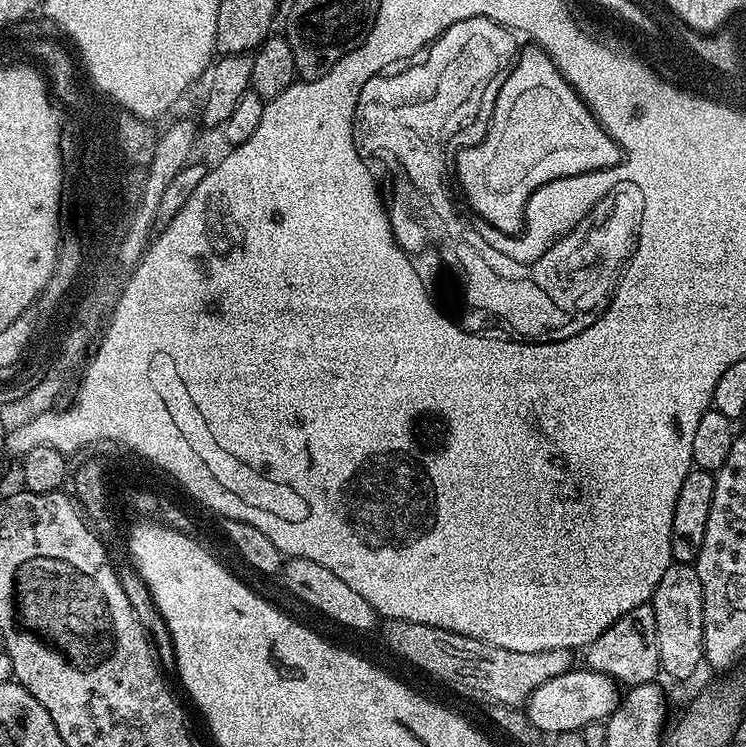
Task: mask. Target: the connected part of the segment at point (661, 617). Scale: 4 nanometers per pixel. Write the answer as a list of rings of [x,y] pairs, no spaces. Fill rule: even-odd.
[[[673,562],[662,574],[662,582],[654,590],[650,601],[654,610],[654,622],[658,625],[658,658],[661,673],[666,677],[684,680],[695,674],[704,664],[702,646],[702,614],[704,613],[704,595],[702,582],[691,564]]]

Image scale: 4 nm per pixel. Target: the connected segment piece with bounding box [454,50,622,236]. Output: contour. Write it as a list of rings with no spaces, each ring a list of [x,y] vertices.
[[[540,50],[537,53],[537,56],[532,52],[526,53],[524,57],[521,55],[511,65],[510,75],[506,78],[502,90],[498,90],[494,110],[487,121],[488,133],[485,134],[484,141],[465,147],[464,156],[457,155],[454,160],[454,176],[458,181],[459,191],[460,188],[464,191],[463,199],[467,207],[480,216],[483,223],[508,236],[517,235],[521,231],[524,208],[534,190],[558,178],[613,168],[622,159],[622,149],[592,115],[592,109],[580,99],[568,79],[559,72],[547,51]]]

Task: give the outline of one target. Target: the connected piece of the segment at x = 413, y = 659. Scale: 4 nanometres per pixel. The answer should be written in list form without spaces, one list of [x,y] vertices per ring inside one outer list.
[[[390,620],[383,626],[384,640],[394,655],[468,696],[481,696],[488,704],[523,705],[528,695],[542,686],[542,682],[550,682],[550,678],[558,678],[574,668],[573,653],[567,648],[522,654],[425,624]]]

